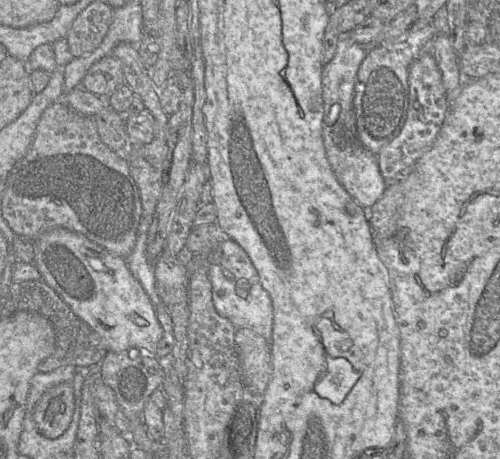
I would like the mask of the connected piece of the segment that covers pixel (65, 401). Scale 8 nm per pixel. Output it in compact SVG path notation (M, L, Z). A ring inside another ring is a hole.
M61 383L47 389L37 400L34 421L43 436L56 439L70 426L74 410L75 396L72 383Z

